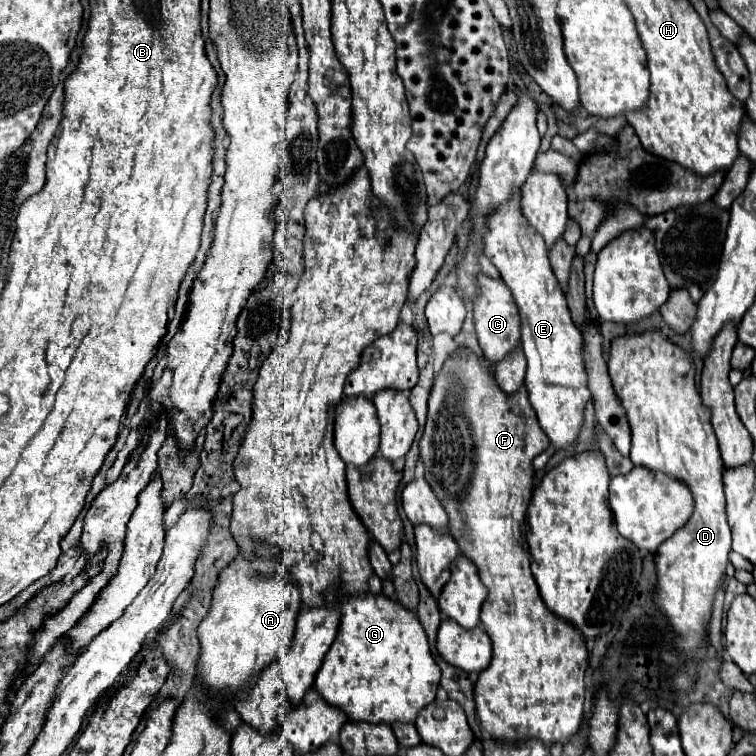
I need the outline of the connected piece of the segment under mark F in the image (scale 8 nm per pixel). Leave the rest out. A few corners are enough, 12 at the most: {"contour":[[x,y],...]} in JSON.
{"contour":[[470,349],[420,441],[450,535],[488,589],[474,699],[496,739],[582,725],[586,639],[530,575],[522,385]]}

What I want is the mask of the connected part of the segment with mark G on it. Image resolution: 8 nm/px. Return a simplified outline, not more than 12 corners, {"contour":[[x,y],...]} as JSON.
{"contour":[[344,601],[314,687],[352,721],[414,723],[440,667],[418,617]]}

